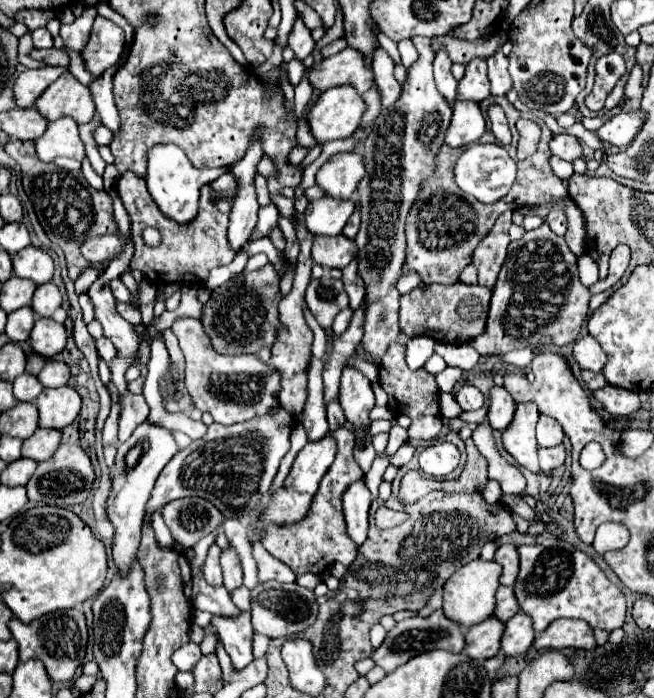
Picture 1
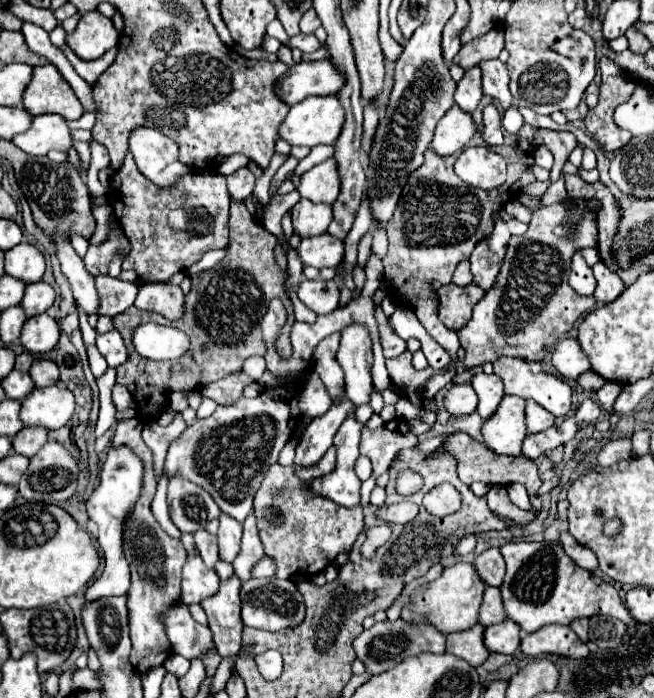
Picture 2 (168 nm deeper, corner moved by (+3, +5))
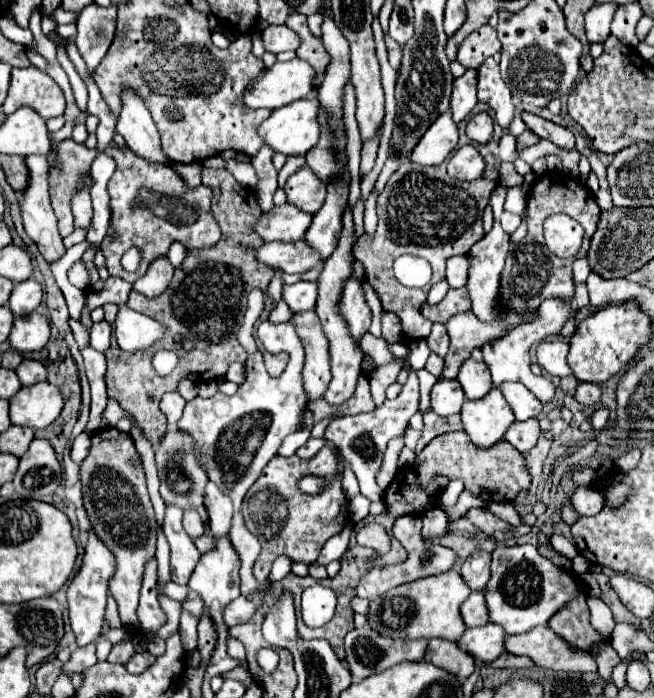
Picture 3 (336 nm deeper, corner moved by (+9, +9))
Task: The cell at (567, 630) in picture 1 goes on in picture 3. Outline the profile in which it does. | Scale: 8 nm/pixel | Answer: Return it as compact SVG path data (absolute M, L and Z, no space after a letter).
M536 626L526 634L508 636L506 650L516 656L528 656L536 666L550 670L596 672L594 658L586 650L570 646L550 626Z

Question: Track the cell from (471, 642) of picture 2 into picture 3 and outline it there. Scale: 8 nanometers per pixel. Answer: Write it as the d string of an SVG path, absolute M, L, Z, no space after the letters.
M432 638L424 656L426 662L434 662L458 678L468 678L474 672L474 658L468 652L462 652L458 642L450 642L444 638Z

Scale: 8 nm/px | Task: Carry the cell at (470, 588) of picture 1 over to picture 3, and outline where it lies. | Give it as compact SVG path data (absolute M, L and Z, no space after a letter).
M450 568L444 574L420 578L386 592L382 598L370 602L368 624L380 634L386 634L388 638L400 636L400 638L426 638L426 640L430 638L458 640L466 630L460 616L460 606L472 592L460 576L462 574L458 570Z

